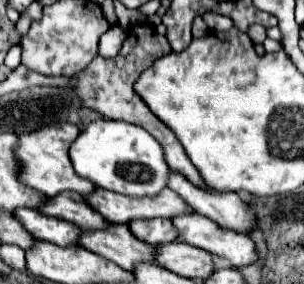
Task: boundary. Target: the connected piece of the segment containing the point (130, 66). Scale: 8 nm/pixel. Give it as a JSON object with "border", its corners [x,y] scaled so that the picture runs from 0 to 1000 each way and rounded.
{"border":[[[451,88],[451,130],[438,130],[438,123],[418,130],[418,144],[405,151],[405,173],[391,180],[391,194],[378,208],[326,208],[326,201],[313,201],[293,222],[293,236],[253,264],[253,285],[247,285],[240,313],[247,313],[253,342],[273,342],[273,363],[286,377],[326,391],[339,412],[352,412],[352,419],[405,419],[418,433],[464,440],[477,461],[490,461],[497,475],[510,475],[510,489],[543,525],[549,581],[576,609],[595,609],[609,630],[622,630],[641,658],[688,665],[674,651],[674,637],[661,630],[655,602],[641,595],[641,581],[628,574],[628,560],[615,553],[602,511],[569,475],[569,461],[523,412],[510,412],[497,398],[497,384],[470,363],[470,349],[438,313],[438,292],[457,278],[464,250],[477,250],[484,236],[497,236],[503,215],[516,215],[523,201],[536,201],[549,187],[563,187],[563,158],[556,158],[556,144],[549,144],[543,123],[523,123],[497,88]]]}

